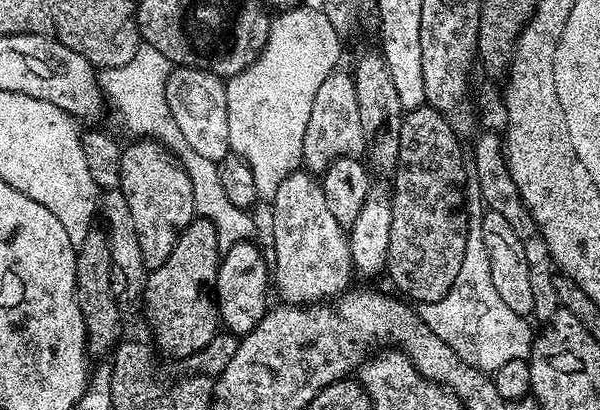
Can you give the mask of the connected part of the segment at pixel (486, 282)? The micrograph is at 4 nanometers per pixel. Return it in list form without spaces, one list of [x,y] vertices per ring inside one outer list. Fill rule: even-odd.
[[[473,197],[466,202],[465,214],[469,216],[469,236],[467,237],[467,249],[463,253],[463,265],[459,265],[459,277],[455,277],[455,285],[439,301],[422,303],[419,307],[421,320],[439,337],[439,341],[447,341],[455,353],[467,365],[479,368],[480,371],[492,373],[499,369],[499,365],[507,365],[507,361],[528,360],[529,354],[533,351],[533,340],[535,331],[529,328],[530,320],[524,315],[515,313],[499,297],[495,284],[491,282],[491,261],[487,257],[487,245],[483,245],[483,229],[481,228],[481,216],[483,204],[480,198]]]

